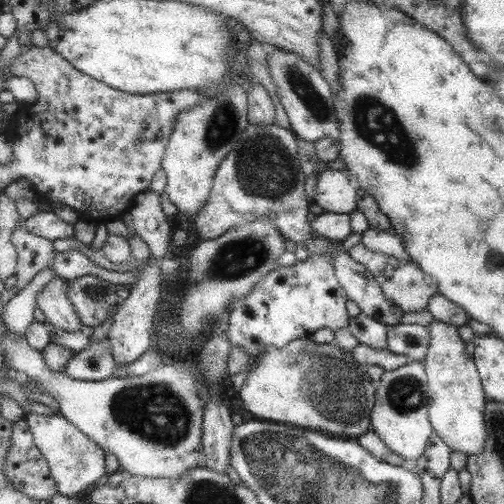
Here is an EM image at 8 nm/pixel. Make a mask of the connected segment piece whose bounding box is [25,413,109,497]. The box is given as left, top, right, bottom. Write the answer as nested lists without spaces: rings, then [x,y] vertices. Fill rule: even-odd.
[[[28,413],[25,417],[31,424],[31,430],[35,431],[35,439],[39,443],[39,447],[51,464],[54,478],[60,485],[61,494],[78,497],[85,490],[105,481],[109,475],[108,462],[106,462],[107,450],[100,446],[99,442],[92,440],[71,419],[63,414],[48,416]]]

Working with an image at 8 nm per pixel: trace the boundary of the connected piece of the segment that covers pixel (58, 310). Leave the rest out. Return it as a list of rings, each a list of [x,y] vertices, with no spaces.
[[[56,277],[40,294],[38,295],[39,307],[46,313],[47,320],[49,323],[54,324],[61,330],[71,332],[77,332],[82,330],[82,327],[86,327],[82,323],[80,314],[76,310],[76,305],[70,300],[69,294],[67,293],[69,289],[69,283],[62,277]]]

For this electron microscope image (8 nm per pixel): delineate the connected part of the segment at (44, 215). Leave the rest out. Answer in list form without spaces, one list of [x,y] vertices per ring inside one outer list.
[[[41,211],[32,218],[23,218],[21,225],[28,227],[28,230],[33,233],[53,241],[70,237],[76,238],[76,226],[62,220],[54,211]]]

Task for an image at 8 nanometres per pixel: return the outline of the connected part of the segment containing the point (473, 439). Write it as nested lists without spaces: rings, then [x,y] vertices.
[[[434,320],[429,328],[431,328],[431,344],[424,361],[426,362],[429,388],[428,407],[430,408],[432,426],[435,432],[440,435],[440,438],[453,451],[464,453],[466,456],[480,454],[485,449],[488,436],[485,417],[488,398],[486,397],[485,390],[482,390],[482,384],[480,384],[481,375],[479,370],[476,370],[476,366],[474,366],[475,360],[468,360],[470,356],[466,354],[465,340],[462,340],[462,337],[458,334],[456,326]]]

